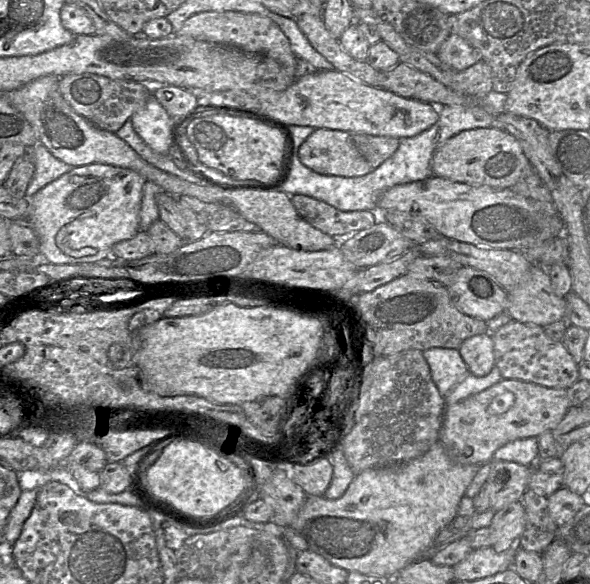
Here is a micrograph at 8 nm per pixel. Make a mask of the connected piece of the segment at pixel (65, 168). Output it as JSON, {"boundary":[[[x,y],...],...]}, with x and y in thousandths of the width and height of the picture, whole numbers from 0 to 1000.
{"boundary":[[[68,245],[61,247],[59,250],[42,250],[42,252],[58,252],[58,283],[59,283],[58,301],[44,325],[44,332],[42,332],[44,341],[54,339],[64,327],[68,327],[78,317],[93,310],[105,300],[115,296],[124,288],[120,283],[115,283],[105,277],[103,274],[97,272],[95,269],[92,269],[80,257],[80,253]]]}

